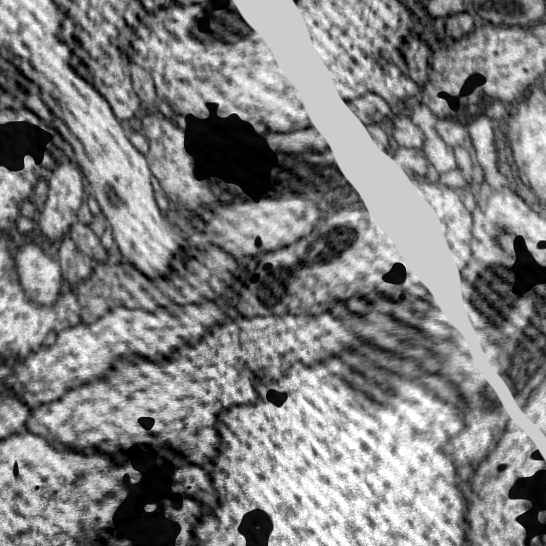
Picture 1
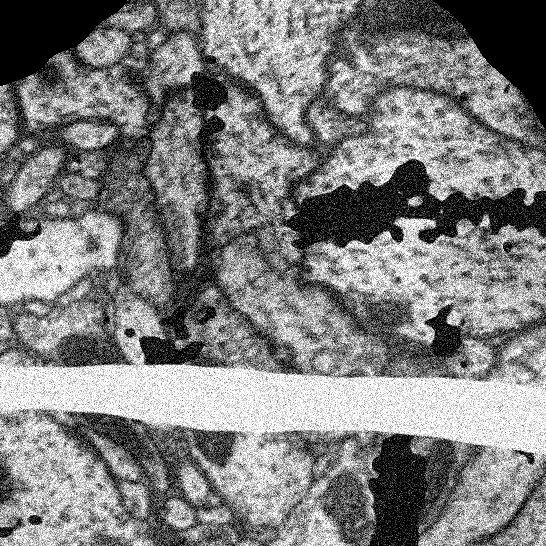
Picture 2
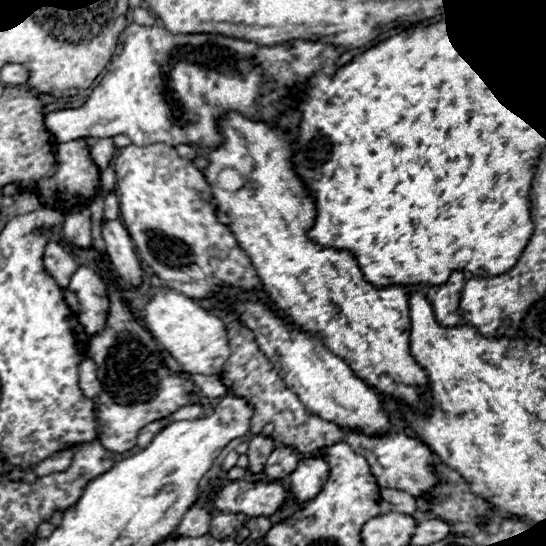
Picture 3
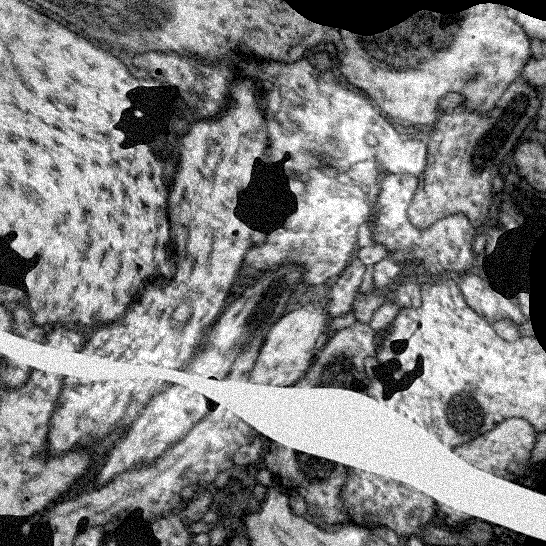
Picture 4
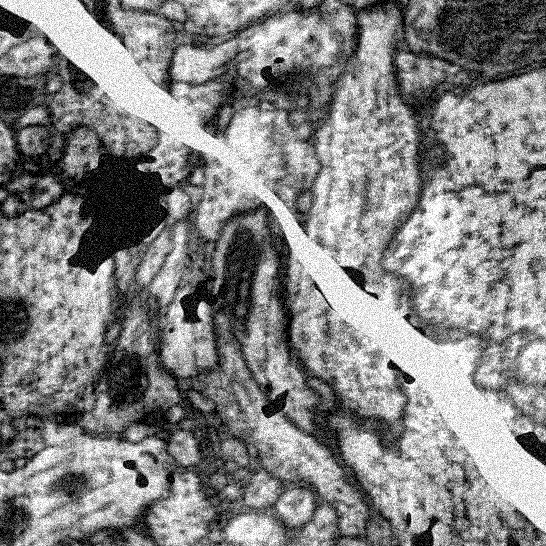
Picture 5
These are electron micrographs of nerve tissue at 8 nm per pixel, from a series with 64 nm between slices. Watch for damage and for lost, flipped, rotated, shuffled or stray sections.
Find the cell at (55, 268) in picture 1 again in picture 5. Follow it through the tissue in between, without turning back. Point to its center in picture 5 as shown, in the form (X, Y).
(296, 506)

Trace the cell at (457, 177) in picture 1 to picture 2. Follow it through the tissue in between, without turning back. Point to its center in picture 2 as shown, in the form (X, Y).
(222, 515)

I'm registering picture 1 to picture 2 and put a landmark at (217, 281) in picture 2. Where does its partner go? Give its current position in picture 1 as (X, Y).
(259, 315)

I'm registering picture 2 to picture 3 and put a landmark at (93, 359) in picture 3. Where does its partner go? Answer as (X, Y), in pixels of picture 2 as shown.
(77, 422)

